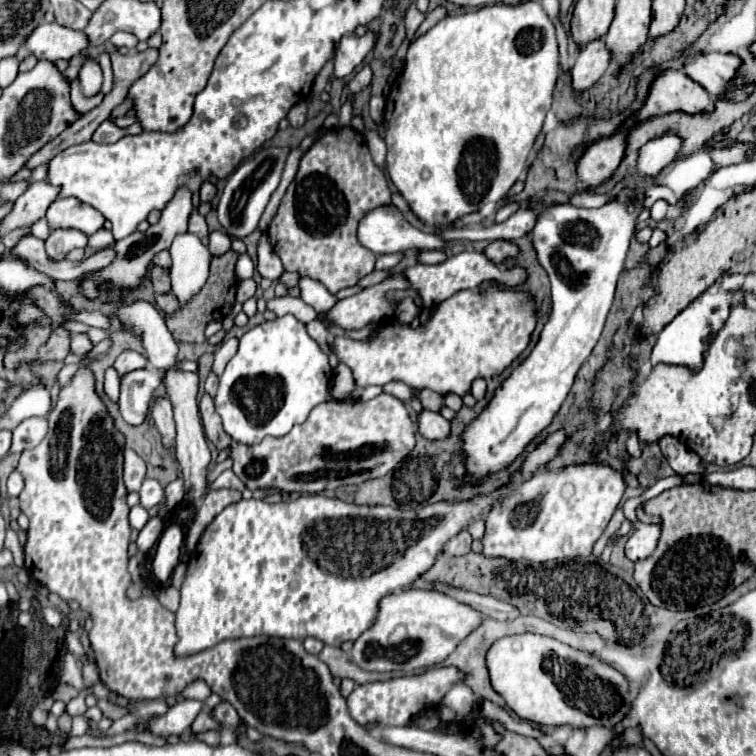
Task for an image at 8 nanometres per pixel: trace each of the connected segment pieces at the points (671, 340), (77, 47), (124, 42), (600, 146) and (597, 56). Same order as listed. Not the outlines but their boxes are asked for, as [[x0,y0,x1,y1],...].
[[652,291,746,371],[24,23,88,59],[110,31,138,49],[578,129,628,187],[572,41,610,93]]

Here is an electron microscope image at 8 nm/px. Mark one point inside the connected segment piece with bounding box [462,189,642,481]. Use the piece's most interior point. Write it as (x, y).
(583, 250)

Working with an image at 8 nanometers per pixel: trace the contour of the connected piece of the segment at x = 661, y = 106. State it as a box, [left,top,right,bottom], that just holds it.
[638,69,714,121]

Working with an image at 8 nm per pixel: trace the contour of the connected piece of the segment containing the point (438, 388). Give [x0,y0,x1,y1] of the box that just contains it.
[332,285,536,397]

